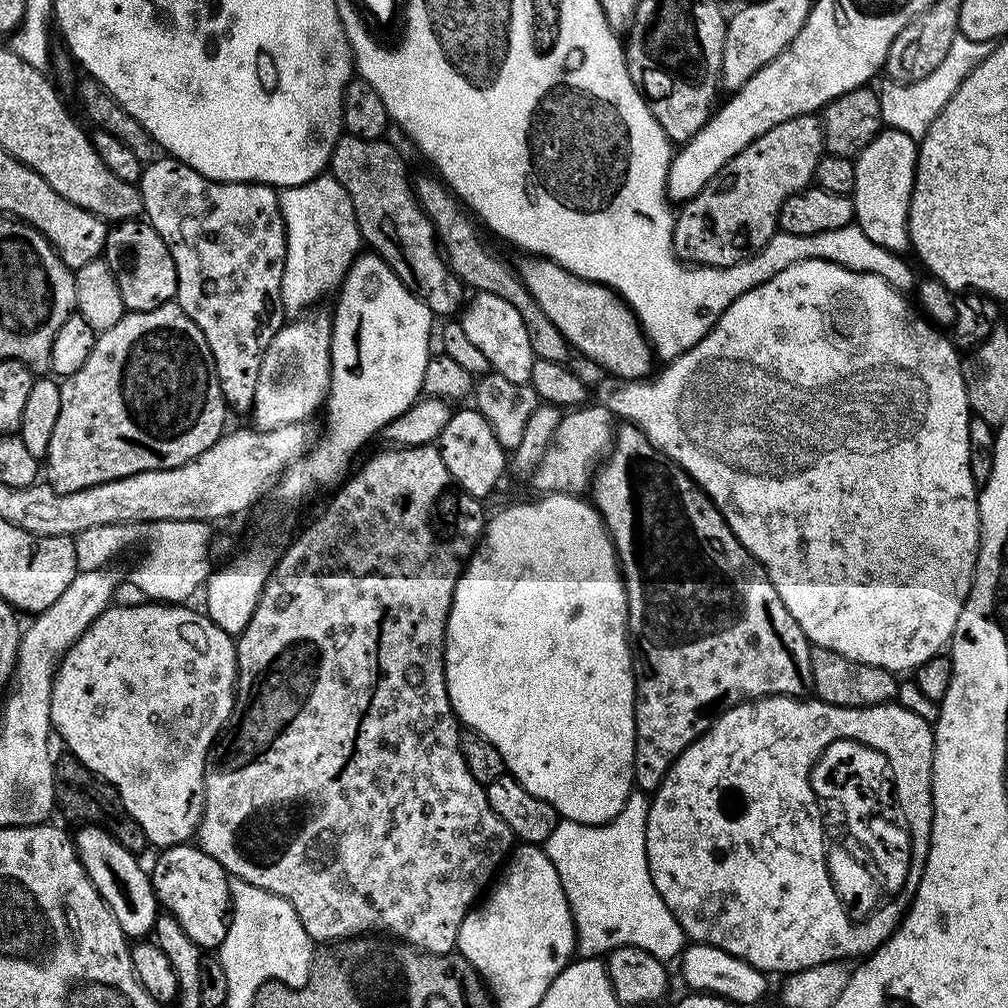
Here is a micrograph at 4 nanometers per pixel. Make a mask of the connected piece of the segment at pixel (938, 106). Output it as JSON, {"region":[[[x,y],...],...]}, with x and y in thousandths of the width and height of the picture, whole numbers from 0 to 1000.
{"region":[[[949,35],[939,56],[932,66],[921,73],[919,77],[909,81],[890,81],[881,79],[876,87],[872,88],[872,104],[875,117],[880,126],[891,128],[908,139],[916,138],[921,131],[927,117],[938,107],[938,101],[945,95],[946,89],[960,75],[961,71],[985,52],[987,43],[983,40],[978,42],[966,42],[957,36]]]}

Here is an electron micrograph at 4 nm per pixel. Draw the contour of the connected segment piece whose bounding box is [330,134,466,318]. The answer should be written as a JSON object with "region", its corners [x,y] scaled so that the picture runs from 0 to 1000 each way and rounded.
{"region":[[[338,134],[333,140],[327,160],[327,174],[338,183],[351,204],[351,216],[357,237],[370,251],[395,272],[397,279],[420,298],[430,314],[448,315],[461,301],[461,283],[456,281],[435,241],[433,225],[413,195],[405,167],[393,147],[384,138],[360,139]]]}

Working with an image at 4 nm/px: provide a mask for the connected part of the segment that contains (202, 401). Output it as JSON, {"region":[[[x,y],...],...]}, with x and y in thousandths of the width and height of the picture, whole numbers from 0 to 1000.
{"region":[[[168,300],[144,310],[124,309],[123,314],[117,319],[113,319],[113,323],[109,323],[109,327],[96,332],[93,347],[89,347],[89,355],[85,355],[81,367],[73,367],[73,371],[63,374],[60,386],[62,387],[62,407],[59,409],[58,419],[54,423],[54,432],[50,434],[50,446],[46,453],[46,478],[55,488],[62,490],[85,486],[89,482],[97,482],[101,478],[113,478],[117,474],[125,474],[149,466],[176,464],[185,458],[194,456],[196,450],[208,446],[208,442],[212,442],[212,438],[216,438],[216,435],[224,428],[224,422],[222,422],[224,402],[220,387],[216,383],[216,371],[212,363],[212,355],[208,351],[208,343],[204,339],[200,327],[196,327],[196,323],[192,323],[192,319],[174,300]]]}

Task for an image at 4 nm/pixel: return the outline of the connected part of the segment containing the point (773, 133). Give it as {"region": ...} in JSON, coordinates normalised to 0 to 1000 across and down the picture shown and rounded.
{"region":[[[809,114],[793,115],[792,117],[784,117],[780,121],[776,121],[772,125],[768,125],[768,129],[760,129],[760,133],[756,133],[748,141],[744,141],[744,145],[740,145],[740,149],[736,149],[724,161],[720,161],[720,165],[716,165],[716,169],[706,180],[698,186],[698,188],[689,194],[688,198],[682,199],[678,203],[679,206],[670,215],[667,223],[667,243],[671,249],[671,253],[676,258],[695,266],[719,266],[720,264],[728,264],[732,260],[742,258],[748,252],[752,252],[752,248],[756,248],[764,240],[764,236],[772,229],[772,215],[776,204],[780,200],[780,196],[784,196],[789,190],[796,189],[797,187],[803,186],[807,182],[810,166],[813,160],[813,156],[818,154],[817,145],[817,129],[814,120]]]}

